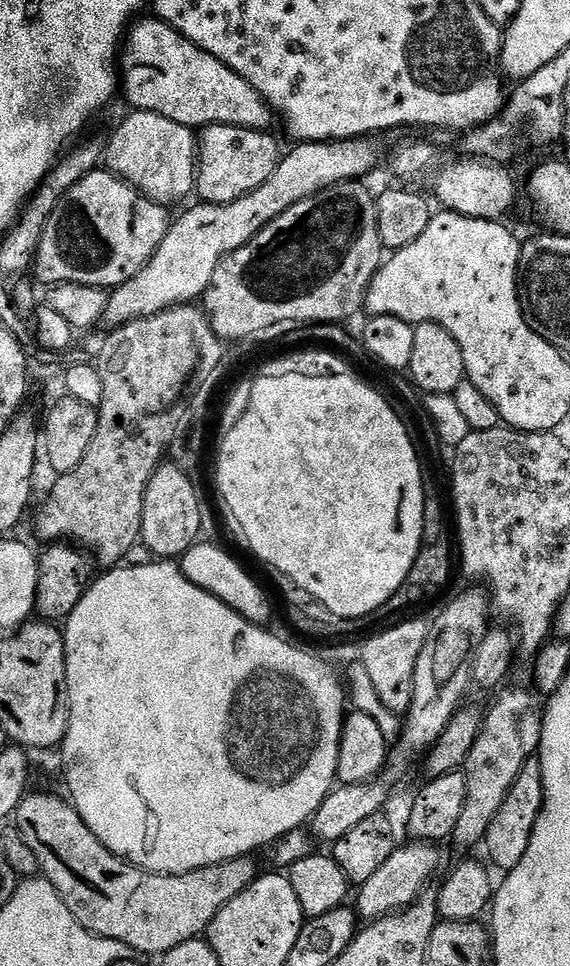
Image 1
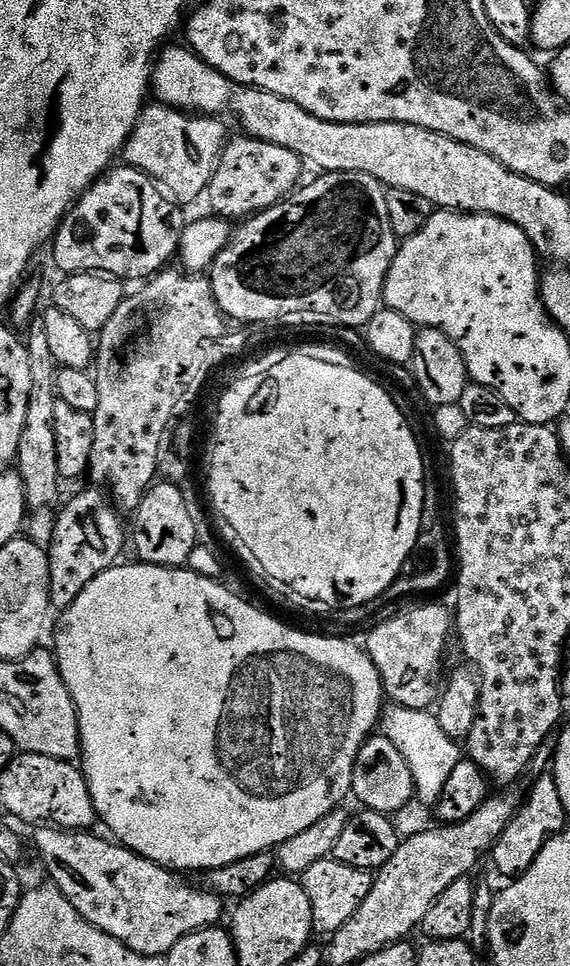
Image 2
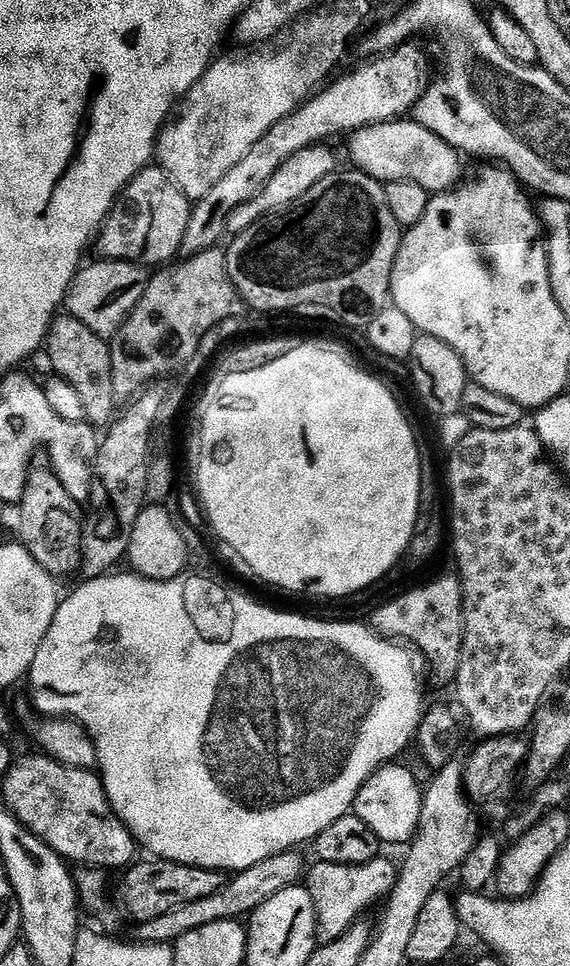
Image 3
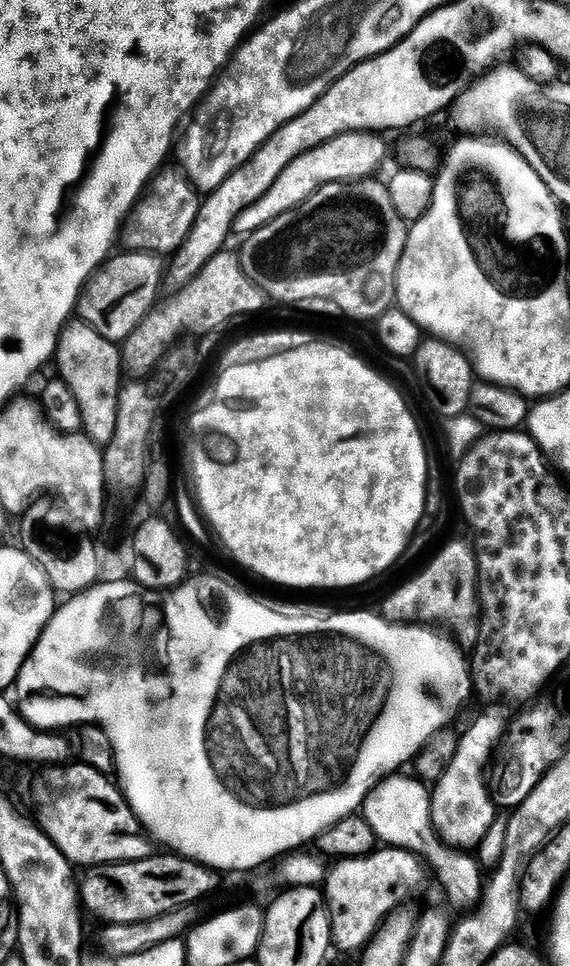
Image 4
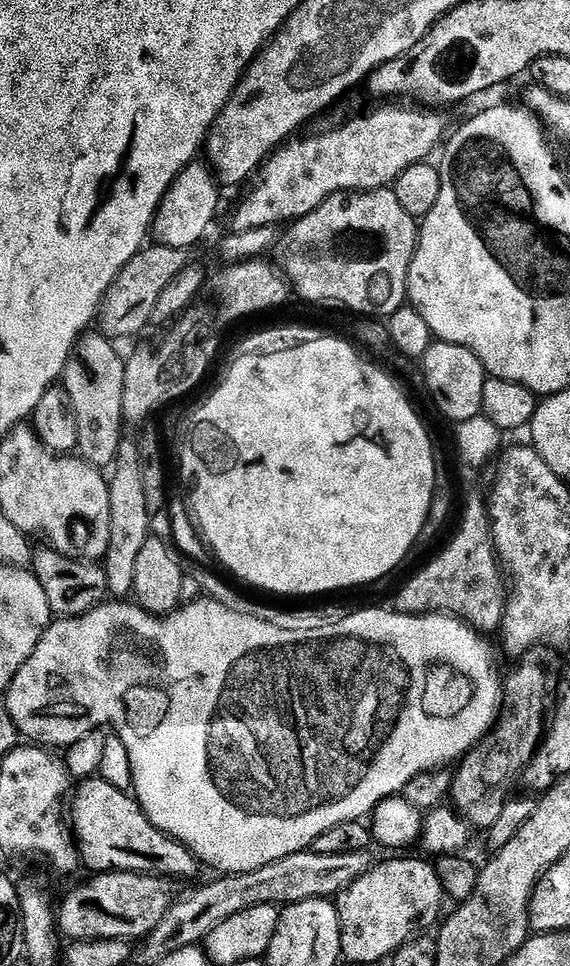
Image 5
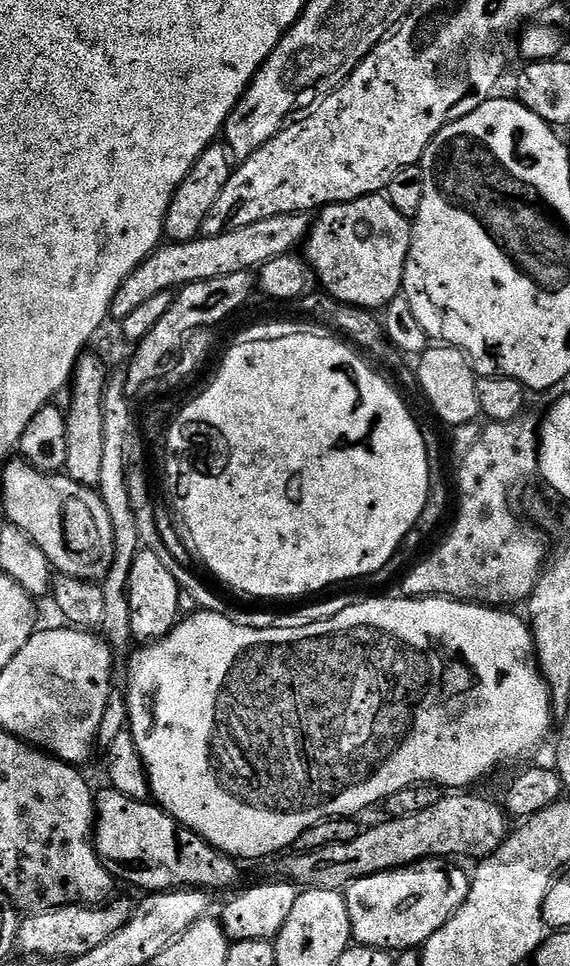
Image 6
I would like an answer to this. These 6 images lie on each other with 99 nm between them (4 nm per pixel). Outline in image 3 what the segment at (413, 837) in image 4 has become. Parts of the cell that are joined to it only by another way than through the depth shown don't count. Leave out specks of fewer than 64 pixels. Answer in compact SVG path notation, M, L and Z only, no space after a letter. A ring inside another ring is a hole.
M389 762L371 776L356 795L354 805L355 815L363 820L372 832L382 841L389 840L392 844L411 841L420 827L420 811L424 805L422 784L416 781L416 776L408 768L403 768L400 762Z

